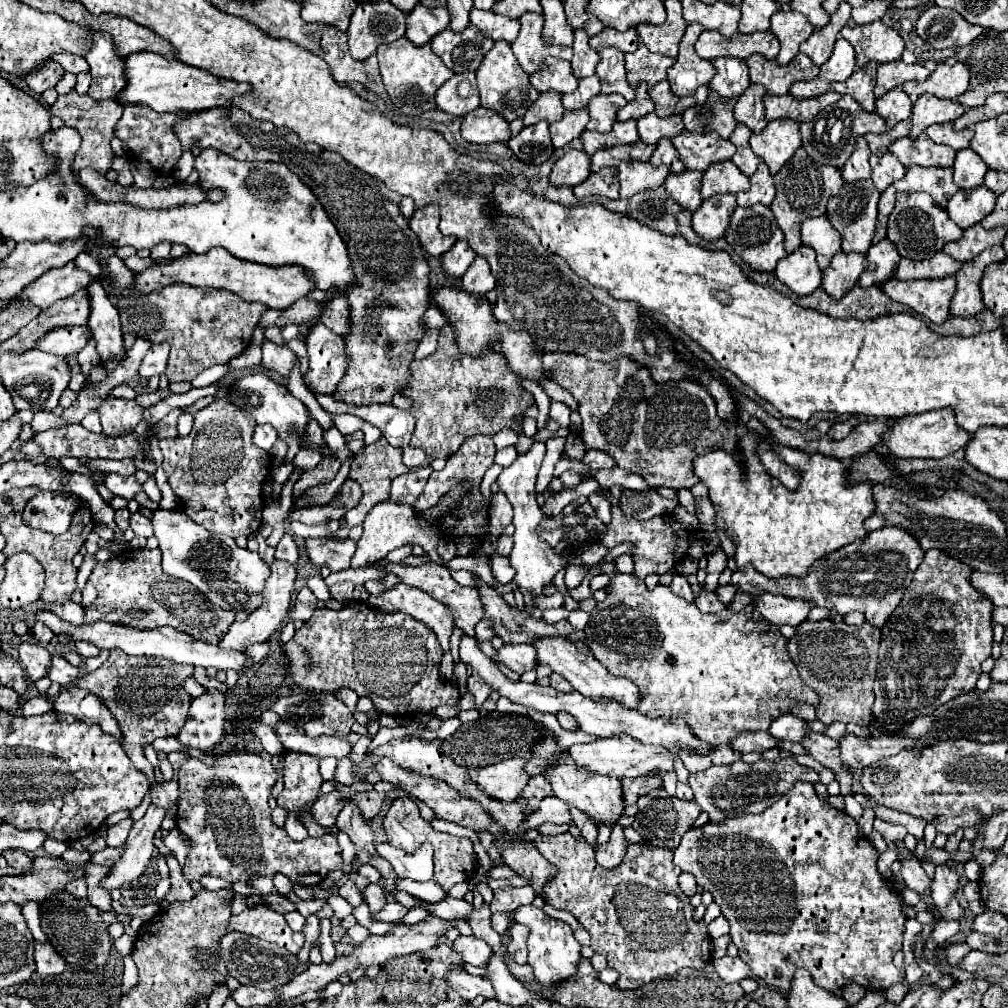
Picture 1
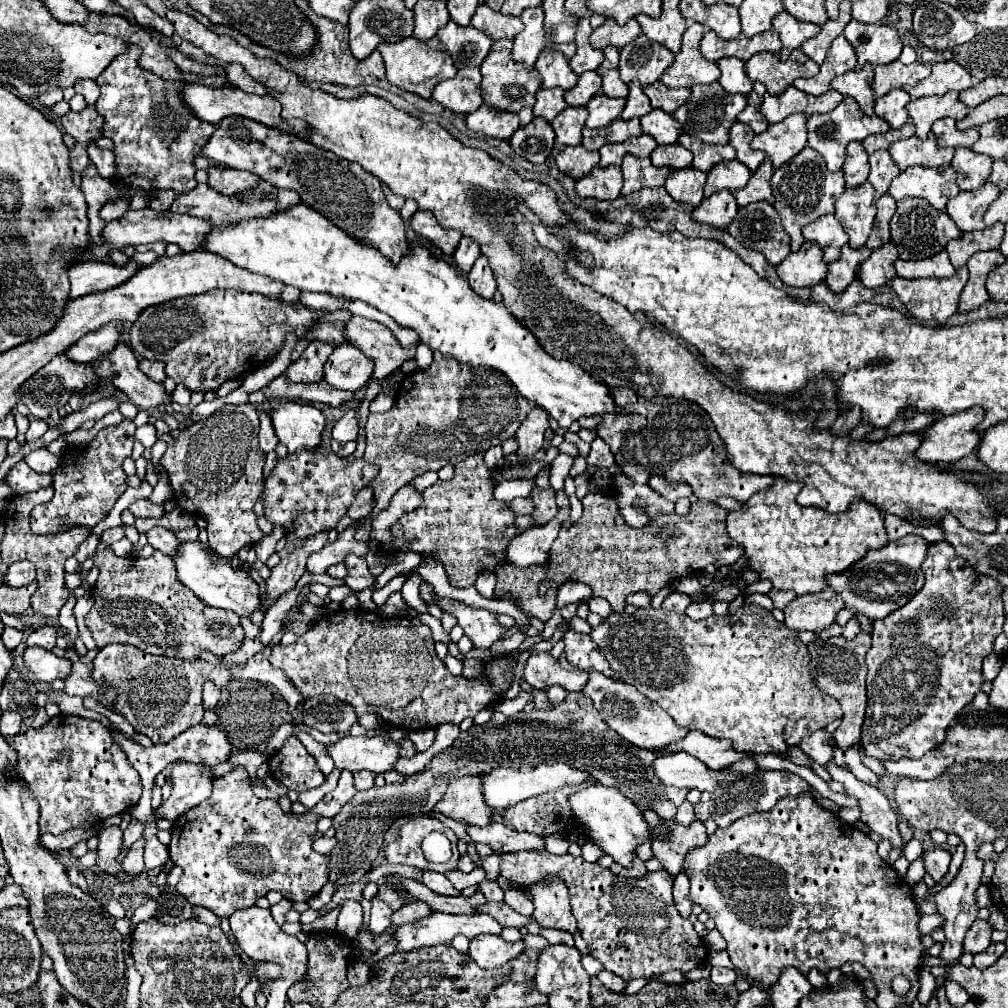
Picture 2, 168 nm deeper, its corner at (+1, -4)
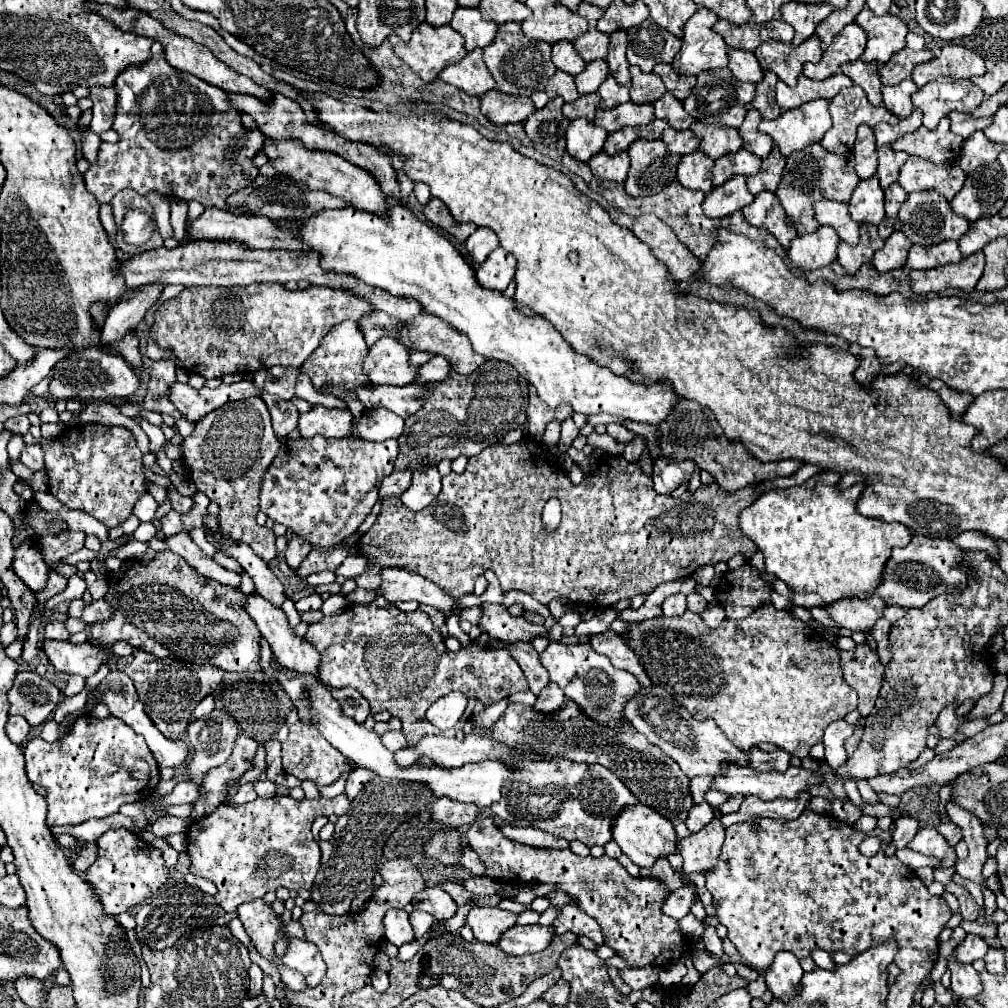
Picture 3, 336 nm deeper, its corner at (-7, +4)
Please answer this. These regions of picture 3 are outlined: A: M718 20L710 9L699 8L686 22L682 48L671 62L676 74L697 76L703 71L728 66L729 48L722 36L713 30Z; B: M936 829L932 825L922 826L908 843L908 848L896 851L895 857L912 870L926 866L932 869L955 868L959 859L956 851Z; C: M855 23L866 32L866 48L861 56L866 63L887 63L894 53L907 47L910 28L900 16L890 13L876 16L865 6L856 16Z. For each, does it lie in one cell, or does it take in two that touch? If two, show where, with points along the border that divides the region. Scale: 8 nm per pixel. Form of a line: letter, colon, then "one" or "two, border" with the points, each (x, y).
A: one
B: two, border (908, 848), (934, 858), (940, 866)
C: one

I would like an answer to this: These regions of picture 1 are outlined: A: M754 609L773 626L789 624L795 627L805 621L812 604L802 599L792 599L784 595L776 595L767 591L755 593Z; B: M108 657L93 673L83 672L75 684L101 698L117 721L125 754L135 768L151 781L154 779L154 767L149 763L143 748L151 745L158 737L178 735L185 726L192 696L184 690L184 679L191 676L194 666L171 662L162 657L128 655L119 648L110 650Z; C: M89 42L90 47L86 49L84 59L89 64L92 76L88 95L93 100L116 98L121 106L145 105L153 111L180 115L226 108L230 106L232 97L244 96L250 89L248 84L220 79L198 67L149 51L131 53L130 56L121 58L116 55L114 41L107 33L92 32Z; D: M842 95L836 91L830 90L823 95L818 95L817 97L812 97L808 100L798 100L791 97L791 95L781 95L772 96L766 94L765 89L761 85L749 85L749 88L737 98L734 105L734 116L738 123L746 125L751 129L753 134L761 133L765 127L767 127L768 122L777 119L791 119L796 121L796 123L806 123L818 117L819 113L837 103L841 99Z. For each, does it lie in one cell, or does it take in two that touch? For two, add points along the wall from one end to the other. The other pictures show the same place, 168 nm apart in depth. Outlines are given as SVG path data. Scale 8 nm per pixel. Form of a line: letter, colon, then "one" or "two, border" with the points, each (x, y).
A: one
B: one
C: two, border (123, 58), (125, 83), (116, 94), (116, 97)
D: two, border (765, 93), (762, 97), (763, 116), (768, 121)

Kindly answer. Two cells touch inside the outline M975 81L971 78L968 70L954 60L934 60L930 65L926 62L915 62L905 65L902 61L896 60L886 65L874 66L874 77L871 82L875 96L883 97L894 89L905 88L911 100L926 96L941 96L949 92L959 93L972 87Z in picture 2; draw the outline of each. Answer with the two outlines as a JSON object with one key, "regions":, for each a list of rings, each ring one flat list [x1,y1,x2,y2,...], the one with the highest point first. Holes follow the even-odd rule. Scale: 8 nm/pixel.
{"regions":[[[896,60,886,65,874,66,874,77,871,82,875,96,883,97,894,89,914,86,930,75,931,68,926,62,915,62,905,65]],[[934,60,930,63,931,72,926,79,914,86,905,87,911,100,926,96,941,96,949,92,959,93,975,83,968,70,954,60]]]}

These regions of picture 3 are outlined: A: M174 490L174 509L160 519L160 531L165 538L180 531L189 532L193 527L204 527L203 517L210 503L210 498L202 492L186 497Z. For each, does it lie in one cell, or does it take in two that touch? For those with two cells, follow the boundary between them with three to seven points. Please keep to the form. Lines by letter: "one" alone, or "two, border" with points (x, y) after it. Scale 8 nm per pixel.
A: two, border (192, 497), (193, 504), (187, 512), (181, 513), (174, 510)

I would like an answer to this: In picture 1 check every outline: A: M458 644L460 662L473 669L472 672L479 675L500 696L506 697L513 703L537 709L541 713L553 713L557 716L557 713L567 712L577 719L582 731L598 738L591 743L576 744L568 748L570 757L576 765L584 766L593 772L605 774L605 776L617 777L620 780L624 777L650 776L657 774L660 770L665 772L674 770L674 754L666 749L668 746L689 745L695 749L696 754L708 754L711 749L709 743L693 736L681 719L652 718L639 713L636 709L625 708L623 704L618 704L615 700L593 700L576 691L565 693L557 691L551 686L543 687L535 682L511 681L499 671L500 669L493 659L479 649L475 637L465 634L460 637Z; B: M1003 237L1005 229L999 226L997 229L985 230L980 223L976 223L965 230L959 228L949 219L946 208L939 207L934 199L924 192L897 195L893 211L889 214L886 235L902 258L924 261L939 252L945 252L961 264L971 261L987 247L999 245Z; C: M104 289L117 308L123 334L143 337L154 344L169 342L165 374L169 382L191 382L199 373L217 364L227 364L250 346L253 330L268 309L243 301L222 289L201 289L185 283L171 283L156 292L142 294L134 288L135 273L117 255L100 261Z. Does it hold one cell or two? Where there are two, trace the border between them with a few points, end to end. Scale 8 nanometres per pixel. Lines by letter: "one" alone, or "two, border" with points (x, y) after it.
A: two, border (598, 738), (625, 734), (642, 743), (659, 745), (665, 748)
B: two, border (963, 229), (961, 236), (947, 242), (942, 247), (942, 251)
C: one

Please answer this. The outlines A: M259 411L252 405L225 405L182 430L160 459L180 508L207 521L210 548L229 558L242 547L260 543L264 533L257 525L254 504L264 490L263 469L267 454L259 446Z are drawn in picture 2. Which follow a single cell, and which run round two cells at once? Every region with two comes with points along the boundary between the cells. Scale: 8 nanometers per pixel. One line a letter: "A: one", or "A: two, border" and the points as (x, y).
A: one

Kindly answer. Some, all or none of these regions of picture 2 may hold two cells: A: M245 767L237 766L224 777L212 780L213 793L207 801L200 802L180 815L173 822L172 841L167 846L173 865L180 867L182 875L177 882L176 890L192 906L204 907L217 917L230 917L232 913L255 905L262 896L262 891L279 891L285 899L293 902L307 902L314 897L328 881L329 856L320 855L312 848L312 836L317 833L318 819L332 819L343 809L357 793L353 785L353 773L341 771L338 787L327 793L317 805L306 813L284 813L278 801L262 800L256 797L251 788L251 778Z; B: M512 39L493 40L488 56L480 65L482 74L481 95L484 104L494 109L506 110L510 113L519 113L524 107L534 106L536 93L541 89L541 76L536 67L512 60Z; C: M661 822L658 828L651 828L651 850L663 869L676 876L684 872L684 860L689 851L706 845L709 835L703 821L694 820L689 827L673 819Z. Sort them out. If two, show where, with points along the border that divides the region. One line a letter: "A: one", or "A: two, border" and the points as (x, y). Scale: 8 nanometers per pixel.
A: one
B: one
C: one

